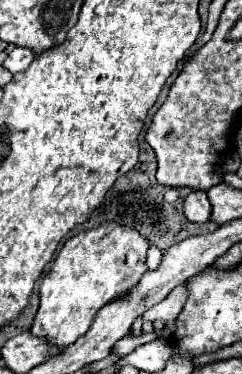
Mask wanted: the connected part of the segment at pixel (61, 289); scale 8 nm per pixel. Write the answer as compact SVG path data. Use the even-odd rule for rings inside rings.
M107 222L105 226L77 234L65 242L49 274L41 280L41 306L31 326L31 334L49 340L59 350L71 346L93 324L95 314L109 302L129 294L145 274L147 238L137 230Z

